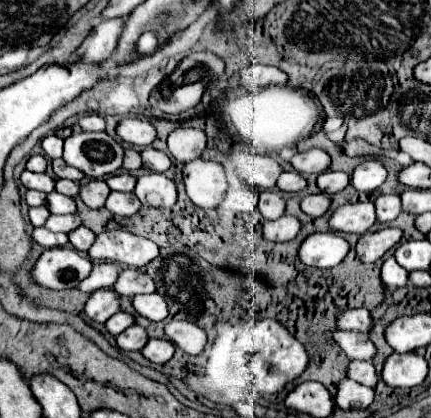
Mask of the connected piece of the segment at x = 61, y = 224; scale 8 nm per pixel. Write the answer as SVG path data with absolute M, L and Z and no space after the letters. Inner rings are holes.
M77 213L71 215L51 215L45 223L49 231L61 231L61 233L71 233L81 225L81 217Z

